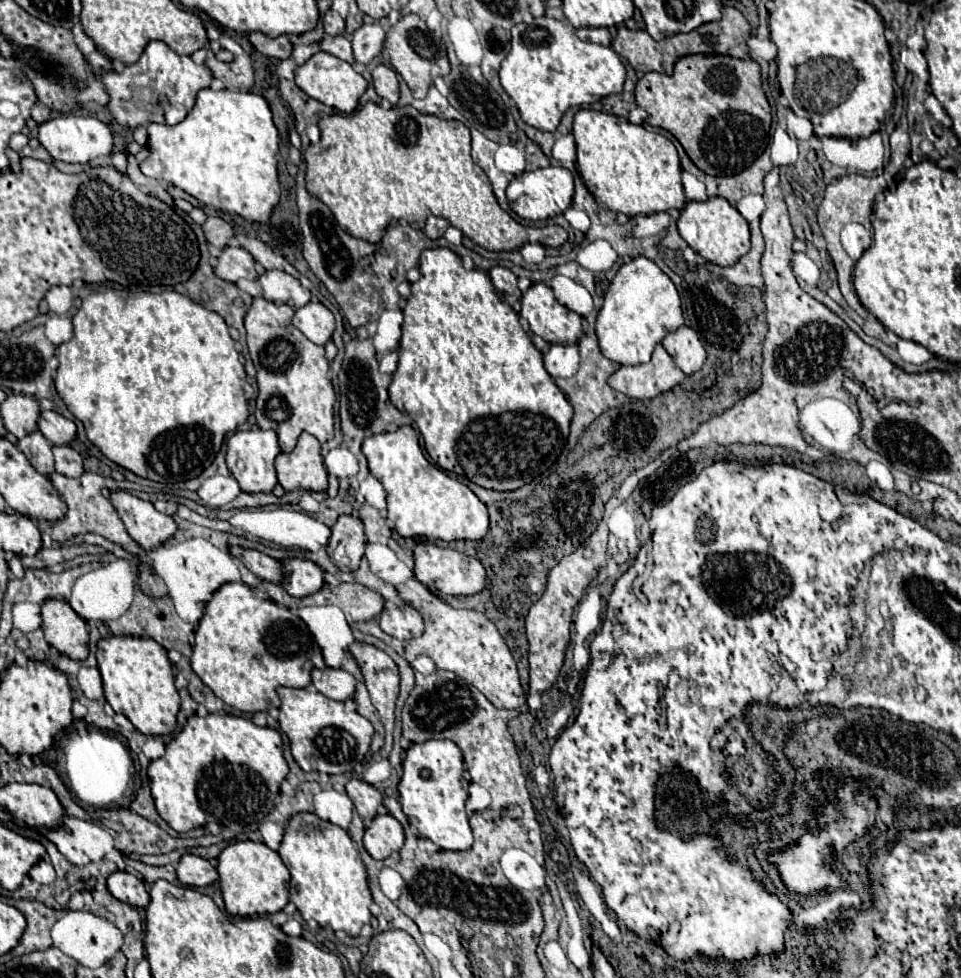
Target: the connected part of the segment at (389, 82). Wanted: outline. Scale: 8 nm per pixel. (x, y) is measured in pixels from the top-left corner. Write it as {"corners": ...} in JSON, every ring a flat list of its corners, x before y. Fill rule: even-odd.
{"corners":[[378,65,372,71,372,79,374,79,376,93,382,99,388,99,392,105,396,105,398,99,400,99,400,83,398,83,396,71,392,67,388,67,388,65]]}

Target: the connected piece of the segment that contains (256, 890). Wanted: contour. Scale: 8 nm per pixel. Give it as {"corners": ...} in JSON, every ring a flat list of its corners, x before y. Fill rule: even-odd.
{"corners":[[236,841,230,843,218,857,218,875,222,885,222,895,226,911,234,917,254,917,278,913,288,903,288,883,290,873,280,861,280,855,268,849,264,843]]}

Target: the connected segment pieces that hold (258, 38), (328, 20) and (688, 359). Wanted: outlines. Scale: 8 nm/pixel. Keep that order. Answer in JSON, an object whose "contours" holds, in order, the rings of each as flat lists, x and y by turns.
{"contours":[[[250,33,250,41,262,55,276,57,276,59,288,59,292,55,292,43,288,35,266,37,262,33]],[[326,11,324,15,324,29,326,29,326,35,342,35,344,33,344,19,336,13,336,11]],[[686,325,674,333,668,333,664,337,662,345,668,351,668,355,674,359,674,365,680,371,684,371,686,375,700,371,706,361,706,351,704,351,696,331]]]}

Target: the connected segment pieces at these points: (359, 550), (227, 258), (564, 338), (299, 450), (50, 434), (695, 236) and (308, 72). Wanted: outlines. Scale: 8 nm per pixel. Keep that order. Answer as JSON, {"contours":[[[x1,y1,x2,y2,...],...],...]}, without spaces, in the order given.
{"contours":[[[350,515,338,517,328,541,328,555,334,565,344,571,356,571,364,555,364,547,366,535,362,521]],[[226,247,218,259,218,265,214,267,214,273,230,283,236,283,238,279,258,279,256,261,242,247]],[[534,283,522,295,520,315,528,321,530,331,548,343,566,345,582,337,582,317,560,305,544,283]],[[308,433,300,435,292,453,280,453,276,457,276,471,278,483,286,491,328,489,328,473,320,453,320,441]],[[42,411,38,429,52,445,70,445,76,437,76,425,72,419,58,415,56,411]],[[712,197,704,203,690,201,680,211,678,219,678,231,682,239,704,259,716,265,734,265,742,255,750,249,750,231,746,219,738,213,736,207,732,207,724,197]],[[318,51,304,65,300,65,296,69,296,85,306,95,310,95,312,99,318,99,320,103,324,103,328,107,336,107,342,113,352,113,358,105,358,99,364,95,364,91,368,87,368,81,360,73,356,73,350,63,338,59,330,53]]]}

